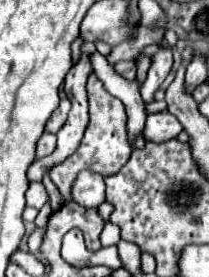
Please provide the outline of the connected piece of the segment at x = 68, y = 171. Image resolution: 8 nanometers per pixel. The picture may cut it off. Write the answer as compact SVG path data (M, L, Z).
M90 73L86 89L88 89L88 103L90 103L90 121L84 131L82 143L66 161L62 161L60 165L50 169L50 179L58 187L60 195L64 197L64 205L70 203L70 189L76 181L76 175L82 169L92 169L104 177L110 176L122 169L122 165L130 159L130 153L132 153L132 147L130 147L128 135L126 135L126 109L124 109L122 101L112 97L94 73Z

